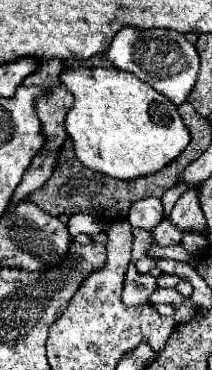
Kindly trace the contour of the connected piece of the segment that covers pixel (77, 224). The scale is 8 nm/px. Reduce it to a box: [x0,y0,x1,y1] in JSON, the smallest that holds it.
[67,213,101,237]

